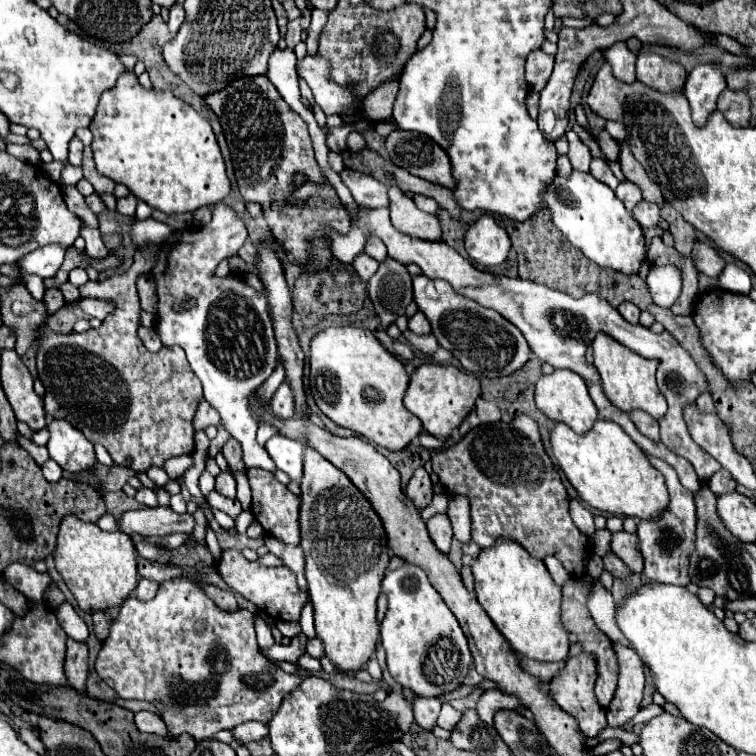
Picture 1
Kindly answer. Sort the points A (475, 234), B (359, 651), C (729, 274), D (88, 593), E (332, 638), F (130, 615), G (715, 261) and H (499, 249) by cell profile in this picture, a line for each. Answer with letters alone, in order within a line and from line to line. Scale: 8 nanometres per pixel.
A H
B E
C
D
F
G

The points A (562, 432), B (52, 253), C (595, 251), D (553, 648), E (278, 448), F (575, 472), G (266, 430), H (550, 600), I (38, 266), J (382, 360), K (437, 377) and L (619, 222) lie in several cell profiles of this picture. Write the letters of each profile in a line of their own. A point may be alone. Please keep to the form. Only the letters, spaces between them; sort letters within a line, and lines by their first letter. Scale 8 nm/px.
A F
B I
C L
D H
E
G
J
K

